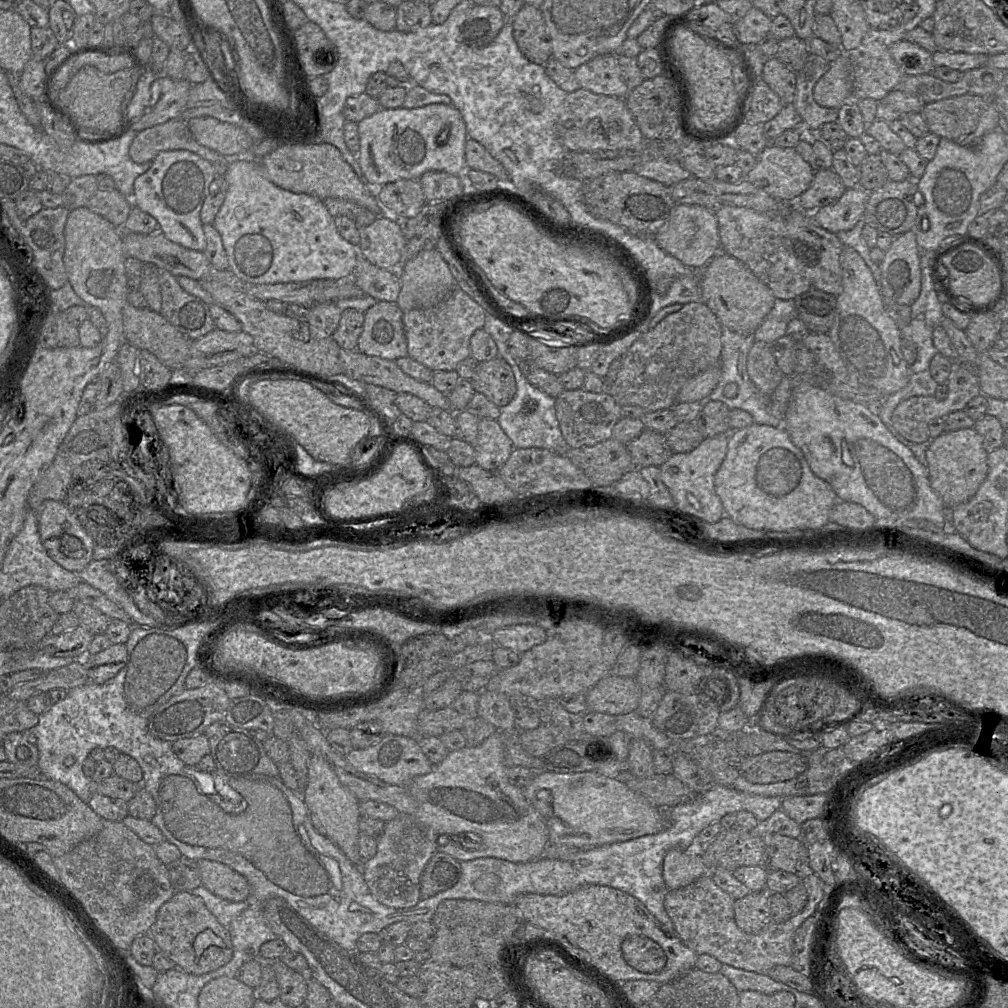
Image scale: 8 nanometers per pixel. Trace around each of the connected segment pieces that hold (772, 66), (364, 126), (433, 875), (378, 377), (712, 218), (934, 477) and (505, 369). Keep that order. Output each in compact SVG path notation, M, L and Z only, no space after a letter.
M775 56L766 59L761 78L779 96L783 104L794 103L796 72Z
M432 103L413 109L403 107L395 109L380 108L370 117L367 117L361 120L359 123L357 123L357 126L359 135L358 163L361 168L364 180L372 187L382 187L387 183L395 182L398 180L419 179L425 172L428 171L440 171L452 175L462 175L467 169L465 162L465 142L468 138L466 126L461 113L452 104L446 105L443 103Z
M436 852L420 877L421 898L429 898L451 888L460 877L460 861L446 853Z
M341 348L339 359L342 373L355 382L381 386L397 394L409 393L422 399L431 408L450 410L446 394L439 392L431 383L419 382L406 375L395 361Z
M675 204L663 227L654 236L657 244L684 265L703 267L720 247L720 237L715 211L697 204Z
M973 427L946 430L928 442L925 455L930 485L949 508L970 499L988 473L988 451L983 438Z
M500 357L478 363L470 383L475 393L483 394L499 408L506 406L516 393L512 369Z

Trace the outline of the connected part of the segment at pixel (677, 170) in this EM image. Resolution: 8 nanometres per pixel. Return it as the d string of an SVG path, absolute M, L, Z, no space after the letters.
M655 159L645 164L636 164L632 170L638 175L663 183L666 186L693 176L676 159Z

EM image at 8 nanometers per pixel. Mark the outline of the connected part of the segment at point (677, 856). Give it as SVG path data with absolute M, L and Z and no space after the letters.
M670 849L663 860L663 879L669 890L690 885L700 877L710 873L699 849Z

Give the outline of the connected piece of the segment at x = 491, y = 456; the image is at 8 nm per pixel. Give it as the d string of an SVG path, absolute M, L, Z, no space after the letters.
M479 420L476 440L471 444L475 450L475 464L488 471L498 471L510 457L514 446L497 420Z

